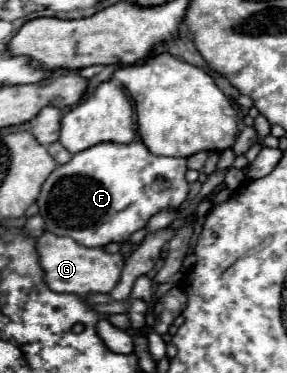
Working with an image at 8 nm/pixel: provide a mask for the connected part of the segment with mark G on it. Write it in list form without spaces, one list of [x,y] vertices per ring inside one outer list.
[[[45,231],[37,239],[39,263],[45,269],[45,281],[53,291],[59,293],[75,293],[75,295],[91,295],[91,293],[111,293],[111,289],[119,283],[121,271],[125,265],[125,257],[121,251],[107,253],[105,247],[85,247],[75,239],[65,235],[55,235]]]

